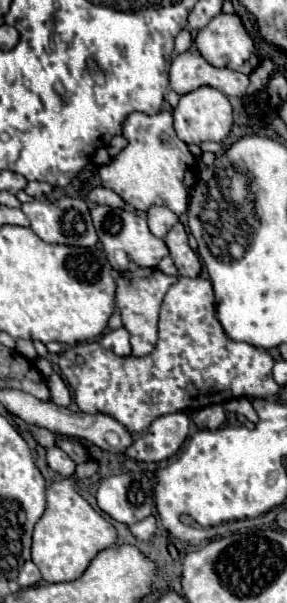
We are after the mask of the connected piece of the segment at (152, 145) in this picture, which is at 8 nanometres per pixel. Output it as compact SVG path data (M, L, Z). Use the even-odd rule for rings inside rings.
M164 110L164 112L154 114L154 116L140 114L140 112L130 114L124 122L124 138L128 140L128 146L116 158L112 158L110 164L106 164L98 170L100 184L104 188L114 190L126 204L130 204L142 212L146 212L150 206L166 206L178 216L182 212L186 212L186 208L188 208L188 186L186 186L184 178L188 172L192 172L192 184L194 184L194 180L196 180L194 172L198 172L198 166L196 166L196 158L190 154L188 146L182 140L178 140L178 136L174 132L172 112Z

